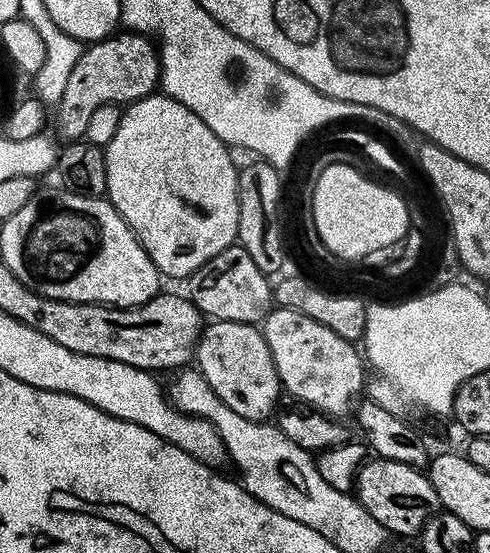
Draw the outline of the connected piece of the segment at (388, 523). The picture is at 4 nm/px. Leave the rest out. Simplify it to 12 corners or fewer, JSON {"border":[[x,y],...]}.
{"border":[[369,458],[356,500],[393,536],[442,508],[419,467]]}

